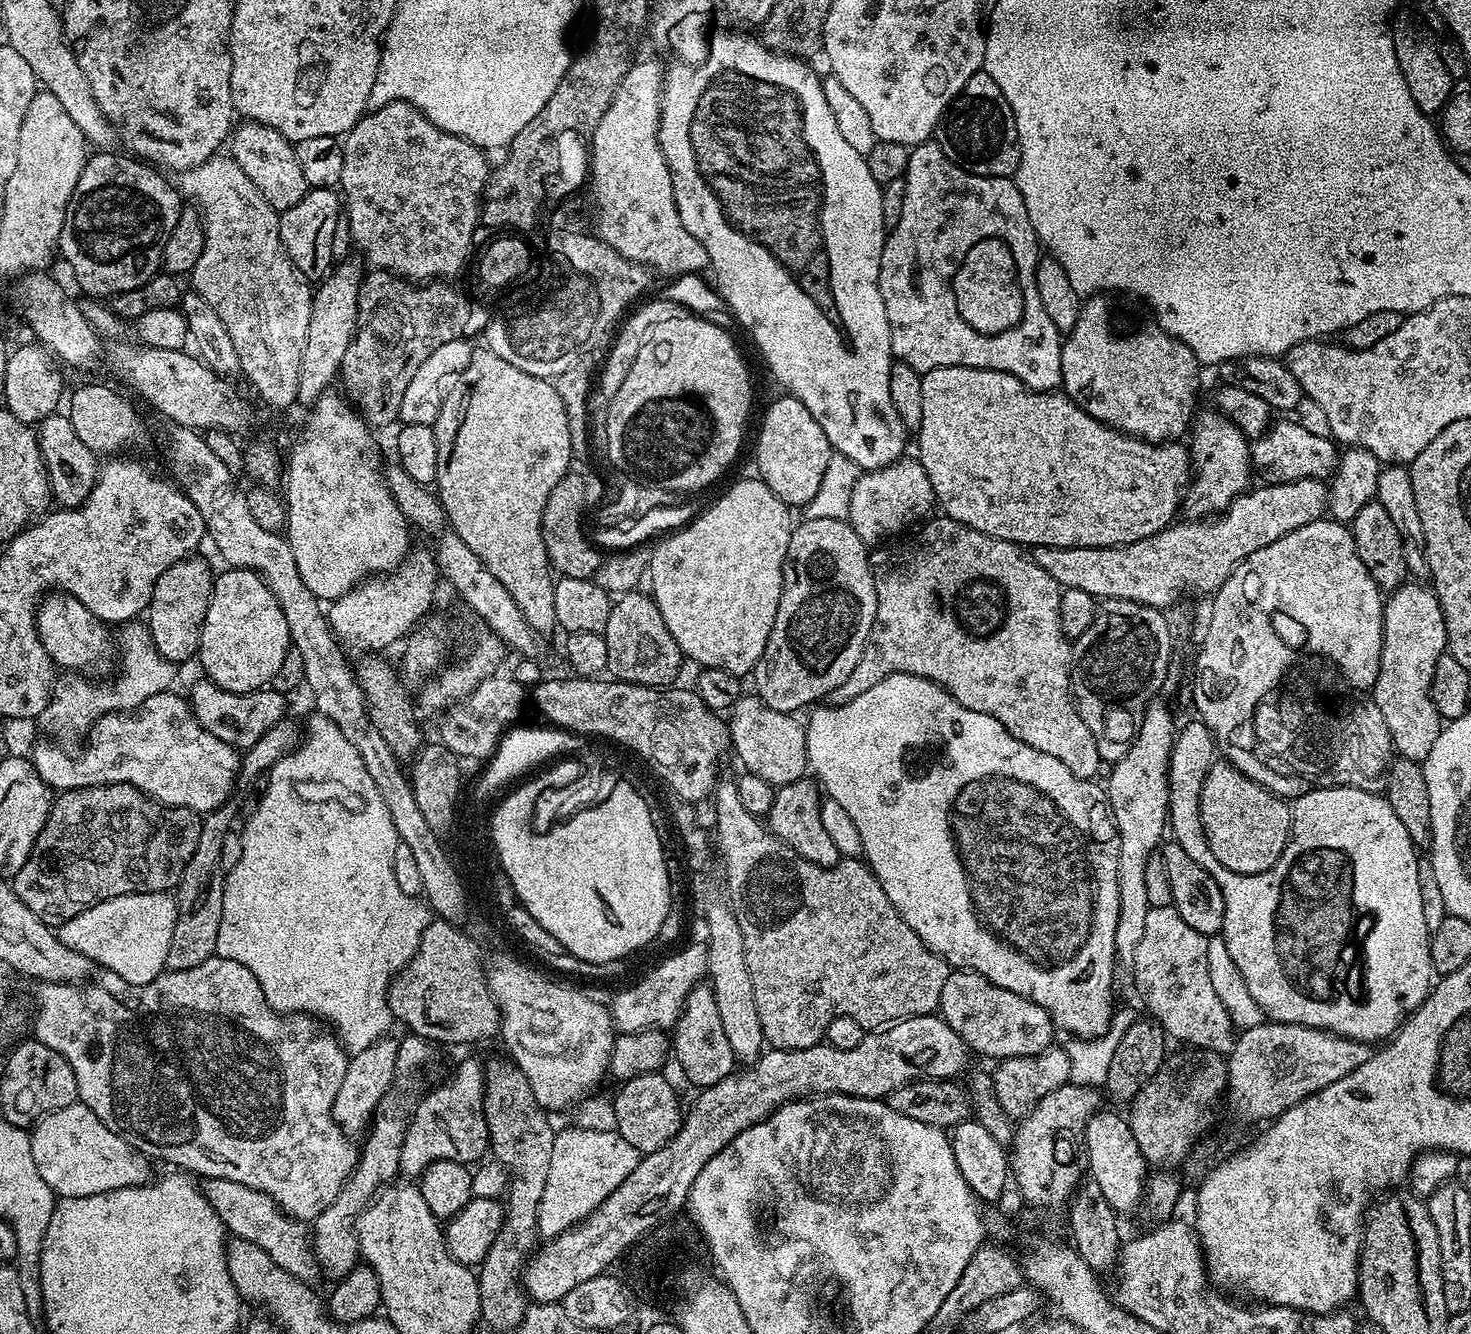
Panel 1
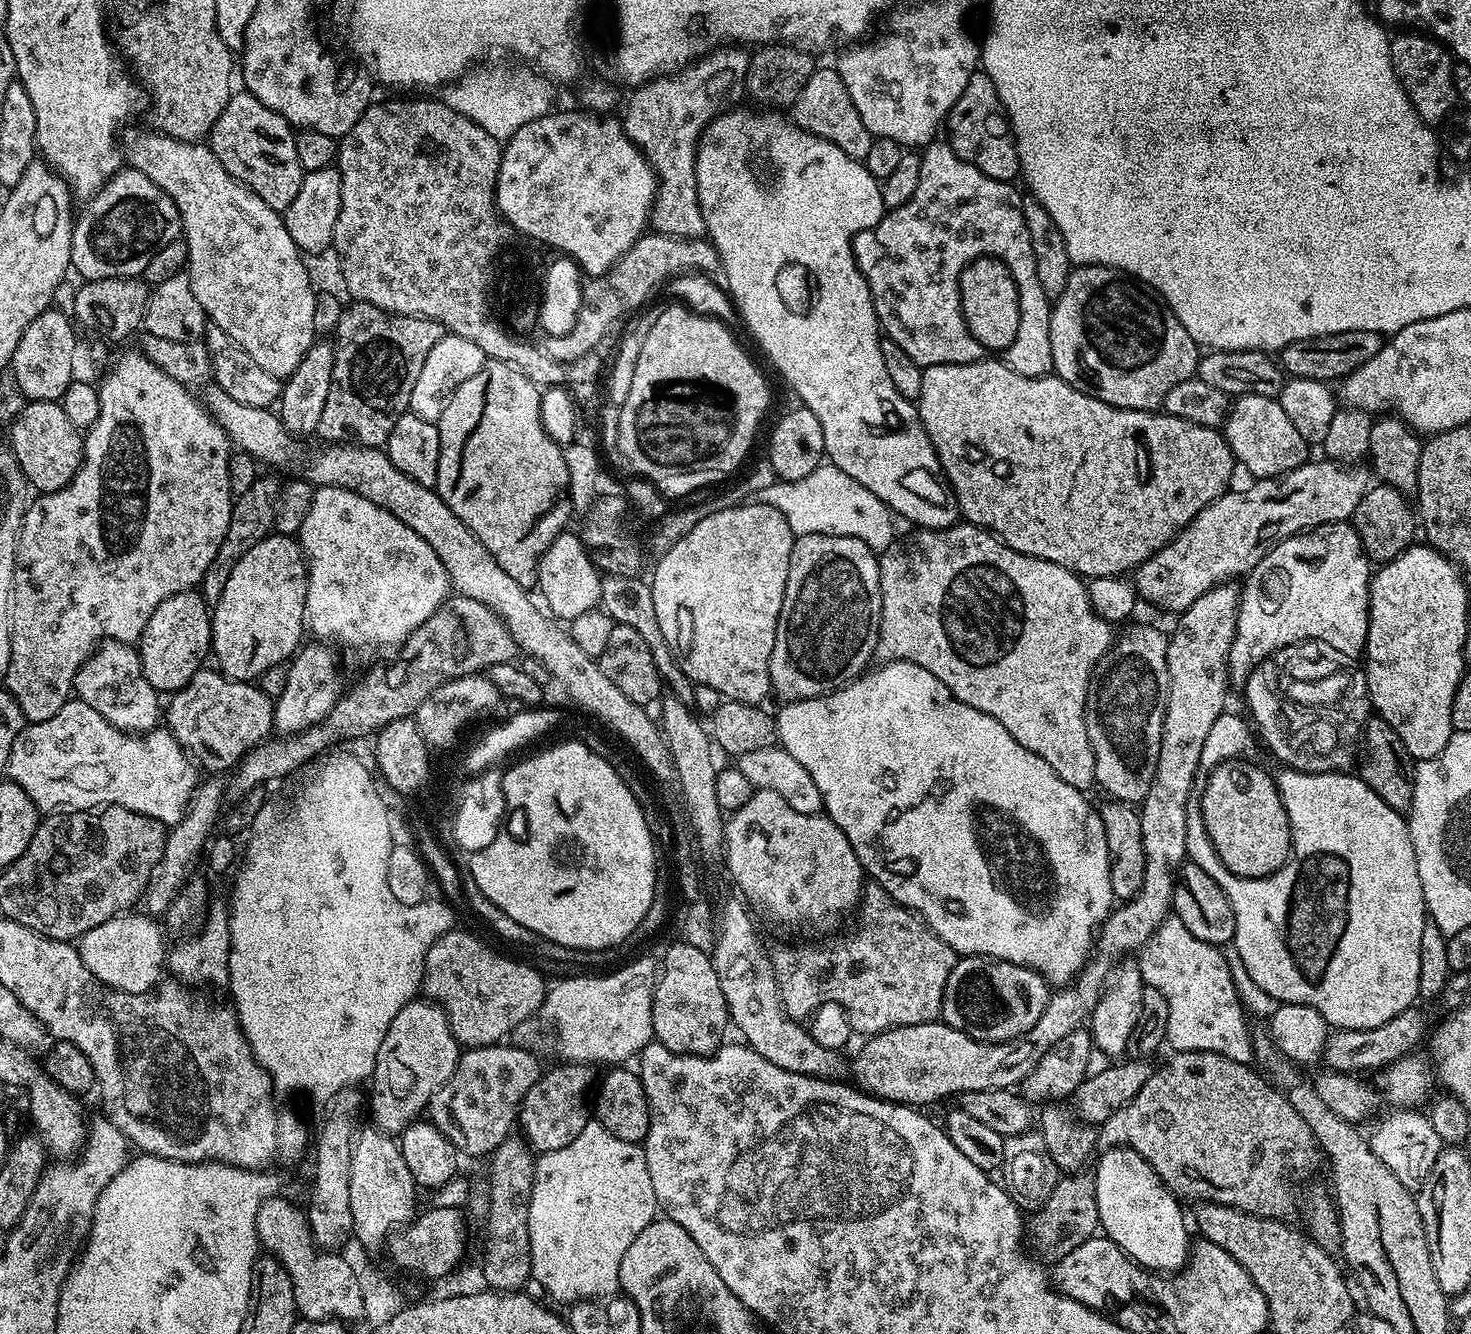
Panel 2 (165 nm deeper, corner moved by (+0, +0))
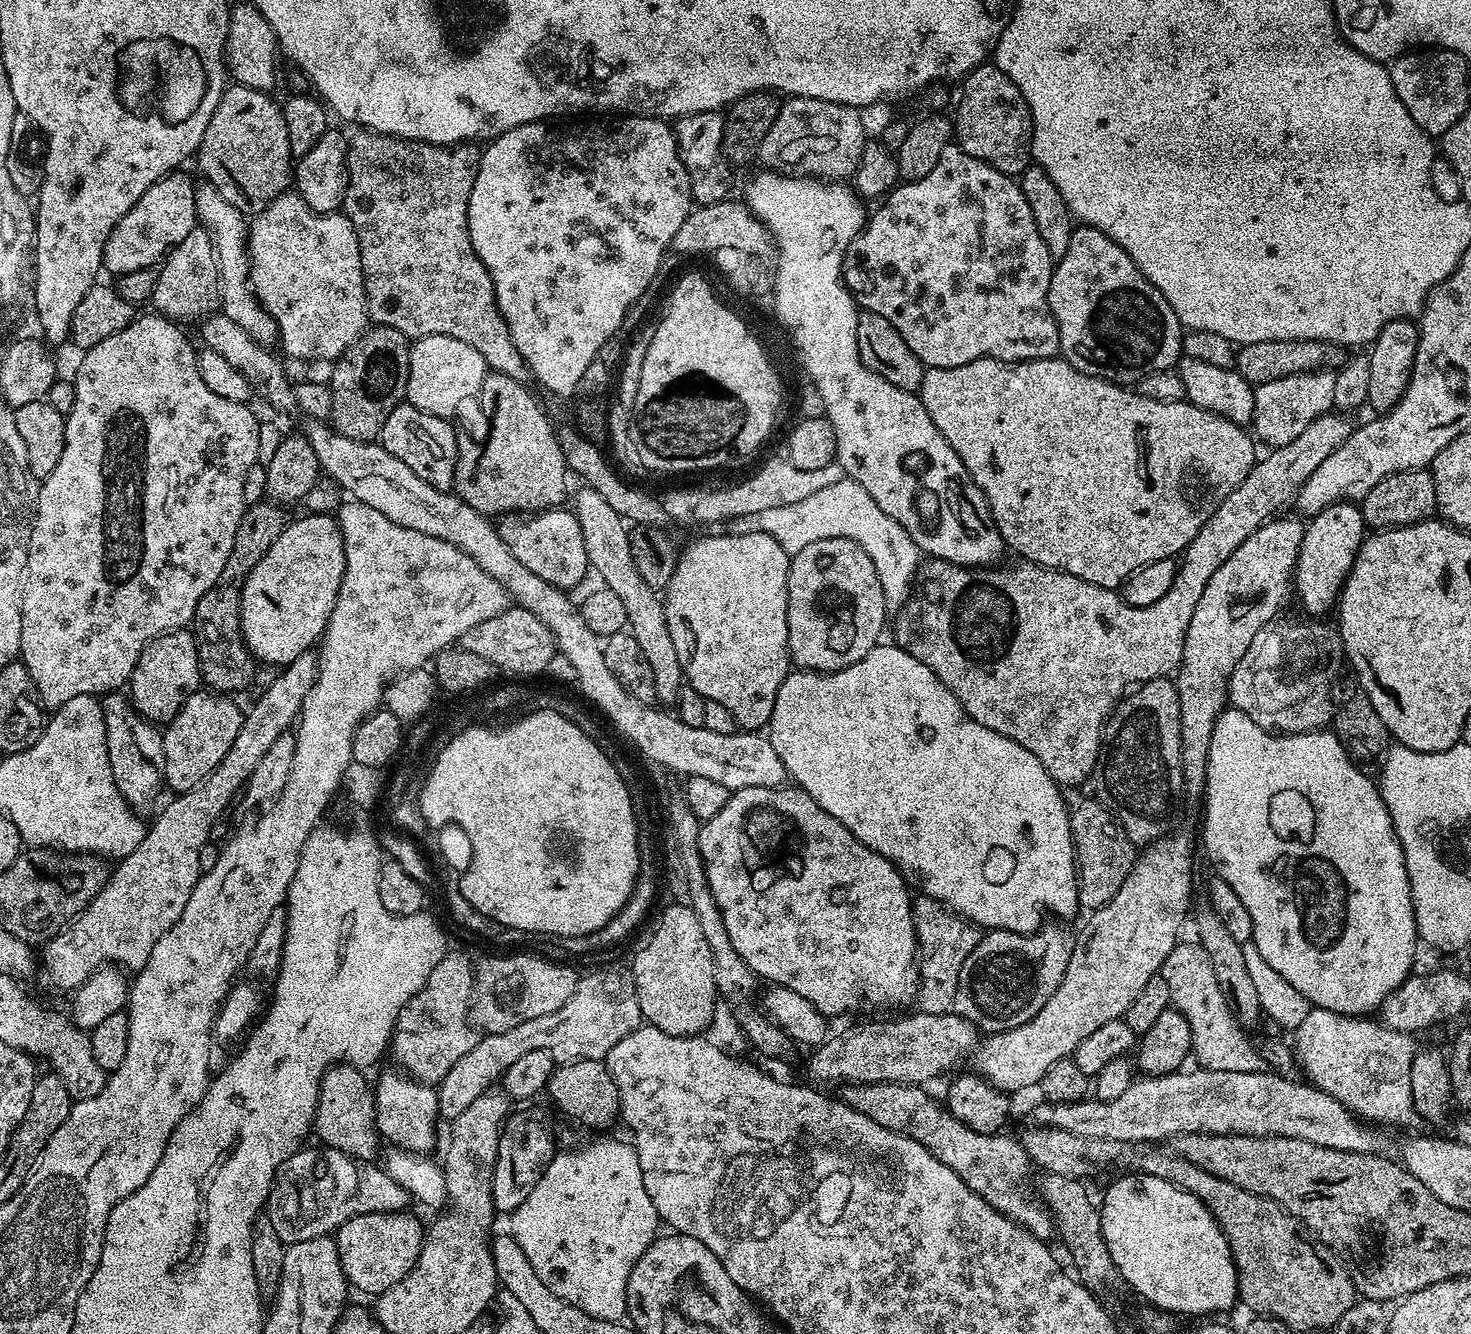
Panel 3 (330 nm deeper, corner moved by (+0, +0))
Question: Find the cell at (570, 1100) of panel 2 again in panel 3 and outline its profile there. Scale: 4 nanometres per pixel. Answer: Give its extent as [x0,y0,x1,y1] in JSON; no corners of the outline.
[492,1108,558,1214]

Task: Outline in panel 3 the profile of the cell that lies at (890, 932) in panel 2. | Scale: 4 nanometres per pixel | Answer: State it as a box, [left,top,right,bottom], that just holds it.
[912,894,981,1014]

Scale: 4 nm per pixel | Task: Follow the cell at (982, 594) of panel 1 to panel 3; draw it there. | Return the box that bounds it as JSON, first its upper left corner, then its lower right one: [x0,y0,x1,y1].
[890,411,1354,786]

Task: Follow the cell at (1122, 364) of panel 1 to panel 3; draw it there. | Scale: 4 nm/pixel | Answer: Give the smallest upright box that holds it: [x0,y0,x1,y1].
[1048,226,1185,386]

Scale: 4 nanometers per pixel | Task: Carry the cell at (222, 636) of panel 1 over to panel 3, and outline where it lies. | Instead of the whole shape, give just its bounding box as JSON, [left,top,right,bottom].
[240,515,346,665]

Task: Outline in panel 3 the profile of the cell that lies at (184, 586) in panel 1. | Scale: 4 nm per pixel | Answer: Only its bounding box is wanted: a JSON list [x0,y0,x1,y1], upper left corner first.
[130,630,201,726]

